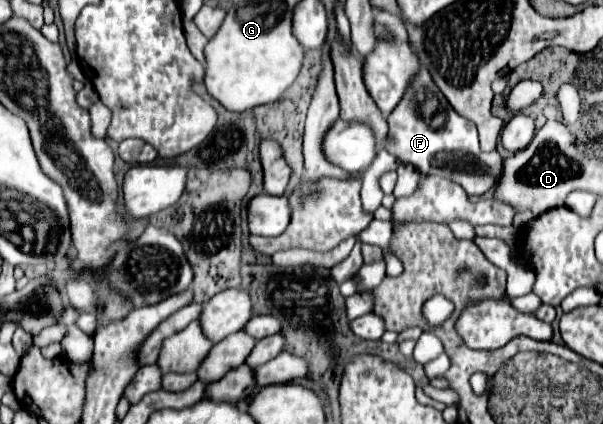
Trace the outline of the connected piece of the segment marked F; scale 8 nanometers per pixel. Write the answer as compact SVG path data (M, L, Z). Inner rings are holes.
M423 66L421 74L417 74L417 82L413 82L409 94L405 94L405 100L401 100L397 110L389 116L389 134L393 136L393 142L387 150L399 162L415 166L421 174L439 174L457 182L469 196L495 192L497 182L501 180L503 156L497 150L481 152L473 122L459 116L453 106L449 106L447 98L433 86L433 80Z

